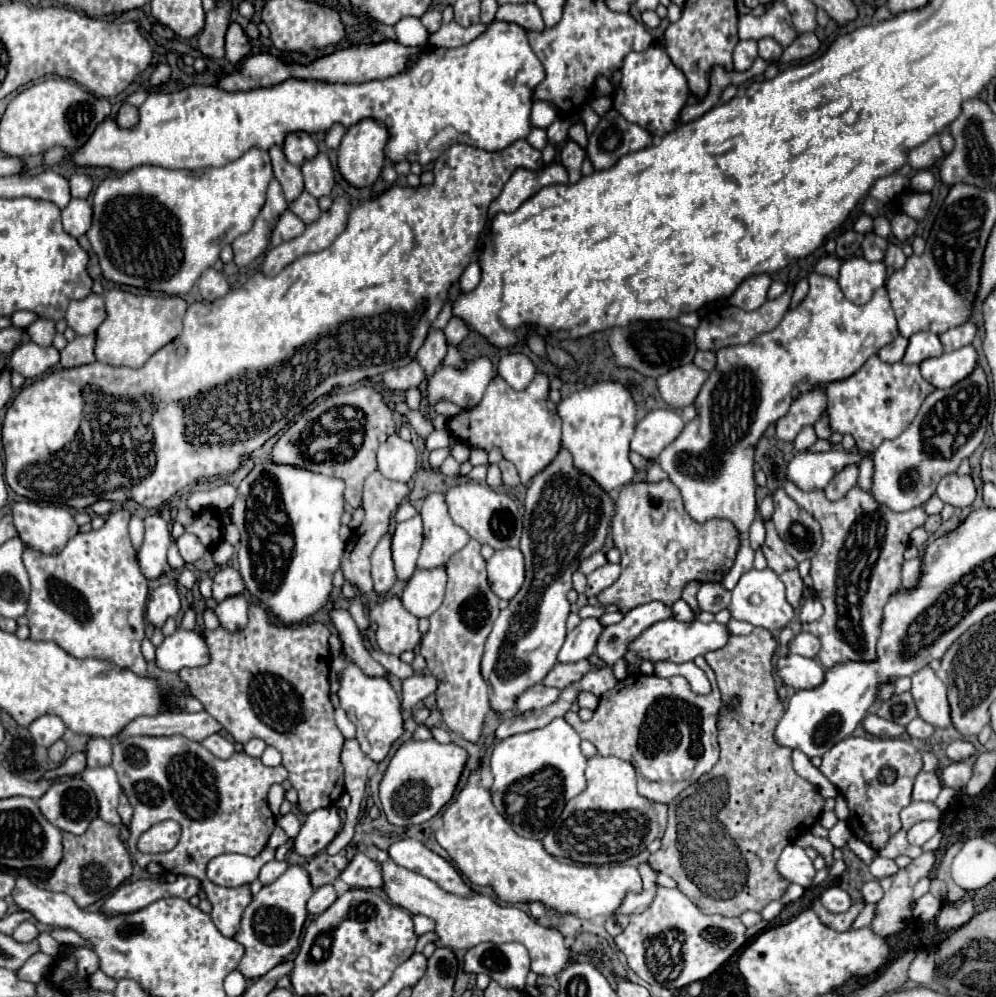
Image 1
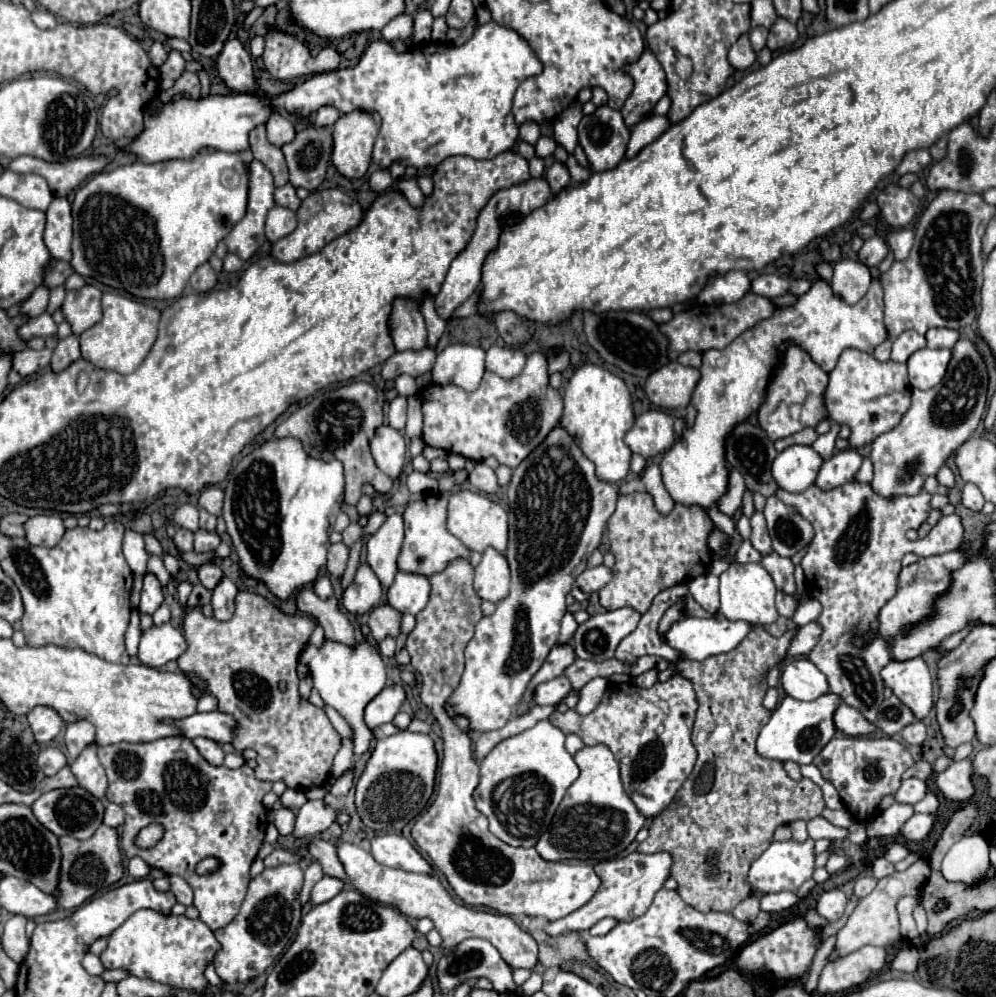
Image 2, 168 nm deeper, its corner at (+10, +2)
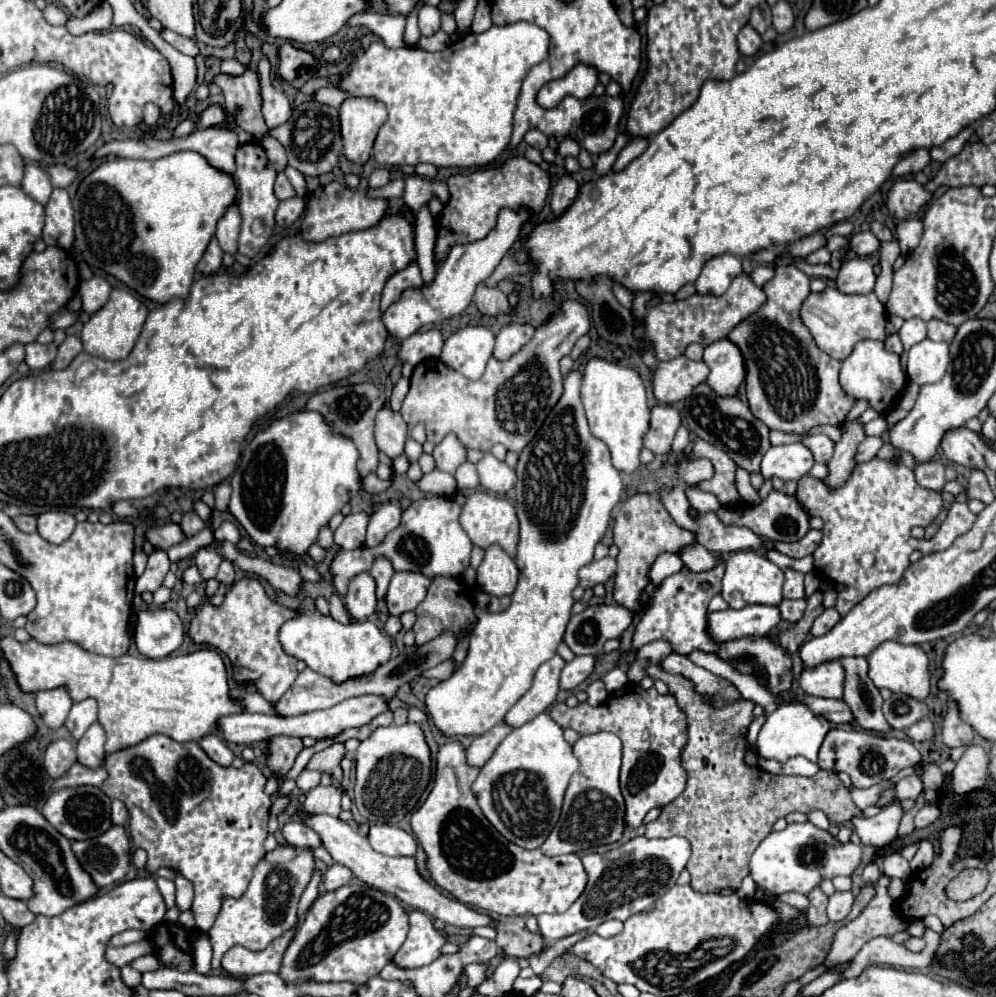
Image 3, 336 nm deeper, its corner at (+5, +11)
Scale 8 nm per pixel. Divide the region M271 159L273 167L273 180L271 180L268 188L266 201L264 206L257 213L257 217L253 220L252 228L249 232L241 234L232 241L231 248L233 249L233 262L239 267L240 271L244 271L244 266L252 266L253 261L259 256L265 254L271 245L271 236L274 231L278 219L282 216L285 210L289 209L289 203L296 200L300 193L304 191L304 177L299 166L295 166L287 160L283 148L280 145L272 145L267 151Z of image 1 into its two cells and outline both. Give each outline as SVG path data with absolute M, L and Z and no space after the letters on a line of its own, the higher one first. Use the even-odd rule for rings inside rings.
M272 145L267 151L273 167L273 177L280 182L288 203L296 200L304 191L304 177L299 166L287 160L280 145Z
M273 178L267 188L264 206L253 220L252 228L232 241L233 262L240 271L244 271L244 266L248 264L252 266L253 261L269 249L274 227L287 209L289 203L284 197L280 182Z

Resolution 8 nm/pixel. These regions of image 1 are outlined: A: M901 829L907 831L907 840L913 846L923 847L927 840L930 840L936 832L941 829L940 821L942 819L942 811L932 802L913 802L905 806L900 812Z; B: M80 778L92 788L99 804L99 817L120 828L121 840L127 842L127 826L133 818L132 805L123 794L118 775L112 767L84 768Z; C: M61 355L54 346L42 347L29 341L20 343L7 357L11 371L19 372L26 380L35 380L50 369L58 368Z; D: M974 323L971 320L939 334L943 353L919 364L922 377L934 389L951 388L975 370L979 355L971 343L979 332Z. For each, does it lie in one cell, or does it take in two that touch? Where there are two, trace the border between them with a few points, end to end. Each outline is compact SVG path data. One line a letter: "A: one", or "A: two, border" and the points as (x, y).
A: two, border (939, 822), (936, 819), (923, 819), (914, 823), (906, 830)
B: two, border (122, 792), (118, 798), (116, 811), (120, 821), (126, 826)
C: one
D: two, border (970, 345), (964, 345), (952, 351), (943, 352)

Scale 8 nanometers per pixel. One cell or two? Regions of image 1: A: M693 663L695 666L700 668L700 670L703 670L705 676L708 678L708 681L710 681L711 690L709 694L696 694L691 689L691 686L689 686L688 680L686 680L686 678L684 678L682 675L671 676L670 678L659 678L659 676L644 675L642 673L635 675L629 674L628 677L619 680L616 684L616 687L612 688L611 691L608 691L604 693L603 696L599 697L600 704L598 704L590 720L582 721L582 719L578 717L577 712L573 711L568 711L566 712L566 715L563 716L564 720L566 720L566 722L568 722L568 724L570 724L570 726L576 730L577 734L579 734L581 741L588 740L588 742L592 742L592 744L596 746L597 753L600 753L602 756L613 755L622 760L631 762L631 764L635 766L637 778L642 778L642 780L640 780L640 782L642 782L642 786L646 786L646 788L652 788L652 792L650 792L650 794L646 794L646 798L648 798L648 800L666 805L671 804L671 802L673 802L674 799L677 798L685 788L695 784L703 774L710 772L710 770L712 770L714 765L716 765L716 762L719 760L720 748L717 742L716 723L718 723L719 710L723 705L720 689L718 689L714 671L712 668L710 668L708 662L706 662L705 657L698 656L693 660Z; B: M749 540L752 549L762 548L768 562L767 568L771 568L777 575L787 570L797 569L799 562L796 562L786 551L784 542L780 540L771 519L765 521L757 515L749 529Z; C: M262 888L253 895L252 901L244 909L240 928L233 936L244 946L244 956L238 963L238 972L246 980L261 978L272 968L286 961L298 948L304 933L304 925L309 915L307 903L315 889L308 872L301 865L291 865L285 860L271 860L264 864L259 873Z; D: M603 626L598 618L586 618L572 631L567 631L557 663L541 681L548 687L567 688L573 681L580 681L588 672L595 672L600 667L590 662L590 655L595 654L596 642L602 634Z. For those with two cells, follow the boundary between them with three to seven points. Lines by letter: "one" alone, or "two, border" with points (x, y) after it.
A: one
B: two, border (765, 521), (765, 535), (761, 547)
C: two, border (289, 866), (270, 883), (262, 885)
D: two, border (588, 659), (584, 658), (573, 662), (557, 663)

